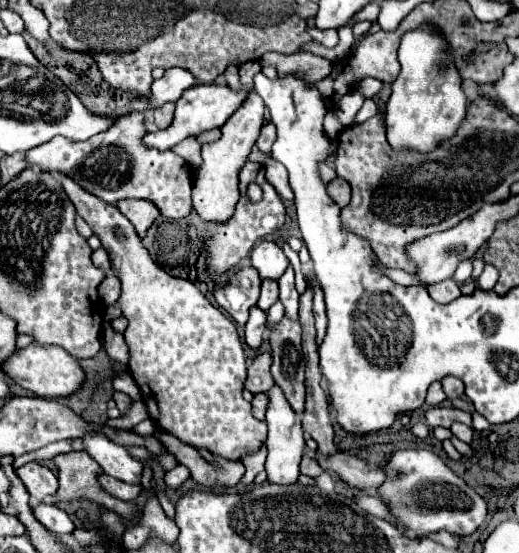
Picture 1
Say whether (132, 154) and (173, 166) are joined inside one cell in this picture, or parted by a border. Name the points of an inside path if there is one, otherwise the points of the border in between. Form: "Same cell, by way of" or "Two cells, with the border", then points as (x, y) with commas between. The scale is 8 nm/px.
Same cell, by way of (167, 161)

